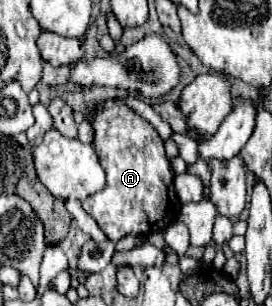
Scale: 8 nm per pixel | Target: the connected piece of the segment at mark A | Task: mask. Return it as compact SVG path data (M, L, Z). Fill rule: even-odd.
M119 98L93 106L91 126L95 132L93 148L105 170L107 186L83 200L83 210L95 218L111 242L127 234L147 236L165 230L179 216L181 202L173 186L173 168L165 152L165 142L157 130Z

